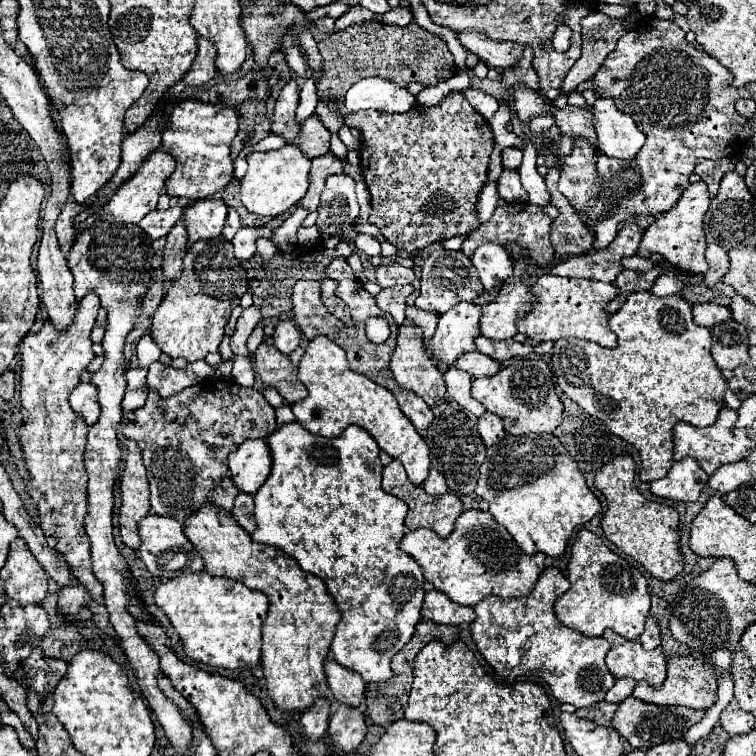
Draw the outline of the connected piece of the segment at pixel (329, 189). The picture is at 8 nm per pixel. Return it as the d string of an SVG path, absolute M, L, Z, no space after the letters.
M331 174L327 178L317 214L317 228L323 236L337 236L349 230L359 216L355 180L349 174Z

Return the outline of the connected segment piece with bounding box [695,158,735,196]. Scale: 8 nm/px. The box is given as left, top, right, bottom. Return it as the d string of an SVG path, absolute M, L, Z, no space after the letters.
M721 158L721 160L697 160L695 174L701 176L701 180L707 184L707 190L711 196L717 194L721 178L735 168L735 162L731 158Z

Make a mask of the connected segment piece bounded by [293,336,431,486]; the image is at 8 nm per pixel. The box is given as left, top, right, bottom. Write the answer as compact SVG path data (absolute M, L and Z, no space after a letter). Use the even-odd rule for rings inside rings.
M327 336L311 340L299 362L299 380L305 384L309 394L293 406L293 414L305 430L325 438L337 438L347 426L361 426L371 434L371 438L375 438L383 452L401 460L413 484L419 486L427 480L431 466L429 446L417 434L411 420L399 410L399 404L389 390L347 368L347 356L341 346L331 342Z

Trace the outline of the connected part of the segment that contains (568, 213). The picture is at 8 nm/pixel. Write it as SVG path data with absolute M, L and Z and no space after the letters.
M553 166L545 176L545 184L551 194L551 204L559 208L559 216L553 220L551 226L551 244L559 256L569 256L569 254L579 256L591 250L593 234L581 222L579 214L571 210L569 200L557 190L557 180L559 180L559 166Z

